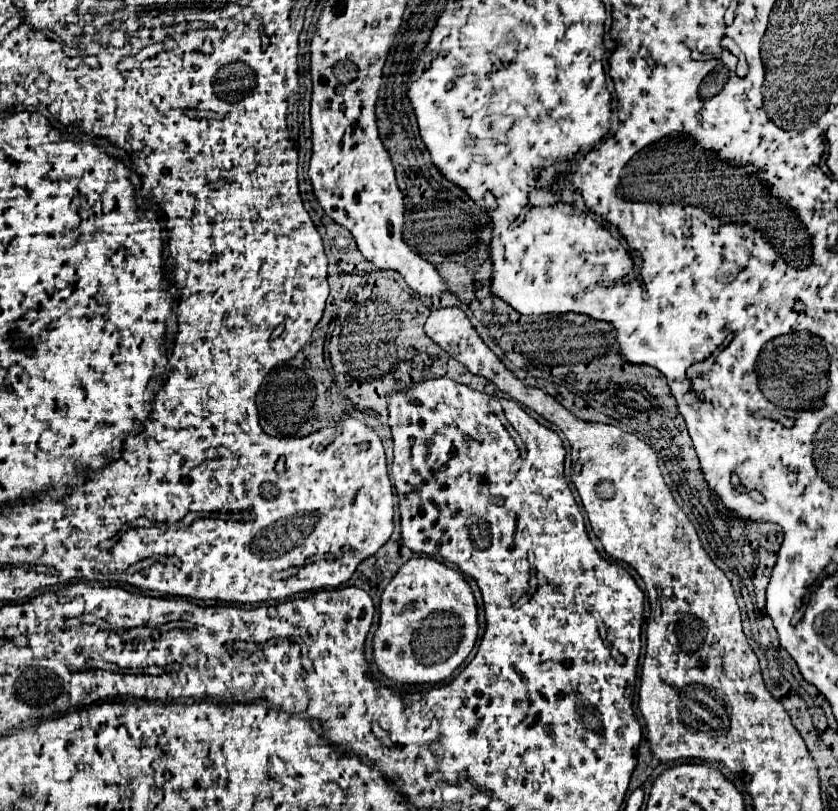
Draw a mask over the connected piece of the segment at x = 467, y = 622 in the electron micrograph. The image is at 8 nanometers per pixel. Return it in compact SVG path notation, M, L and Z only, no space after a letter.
M429 556L413 558L399 568L381 596L379 630L373 638L373 662L385 678L399 684L437 684L465 662L475 646L479 624L473 592L463 582L461 572Z

